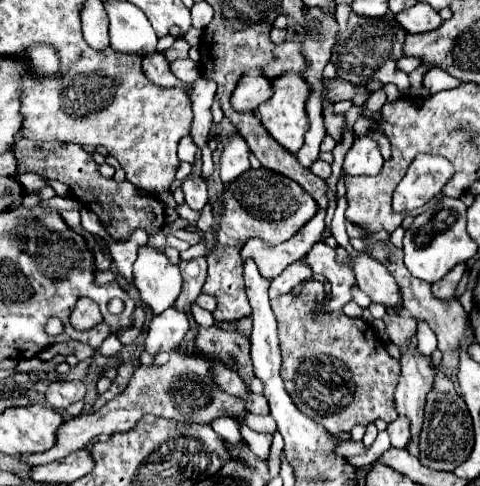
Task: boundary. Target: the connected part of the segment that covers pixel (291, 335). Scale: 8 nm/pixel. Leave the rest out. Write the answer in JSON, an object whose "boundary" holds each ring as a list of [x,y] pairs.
{"boundary":[[[307,279],[299,295],[281,295],[271,301],[279,323],[279,345],[283,355],[281,377],[285,381],[285,389],[293,403],[313,421],[325,425],[325,429],[335,435],[339,431],[351,431],[355,425],[367,425],[375,419],[383,419],[391,423],[399,415],[395,413],[393,391],[399,377],[399,361],[393,359],[383,341],[377,337],[375,329],[363,319],[351,319],[343,311],[325,313],[321,311],[325,301],[323,283],[317,279]]]}

